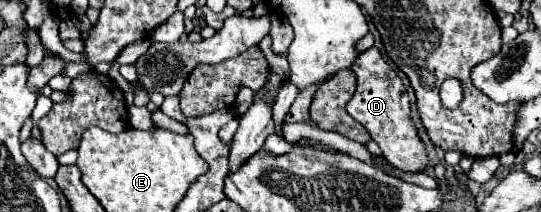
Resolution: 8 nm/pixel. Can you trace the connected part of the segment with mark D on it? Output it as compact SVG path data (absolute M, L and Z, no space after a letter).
M371 46L369 50L357 56L351 70L357 76L357 90L347 104L347 112L367 128L371 138L379 144L385 154L385 160L405 172L423 172L429 168L429 160L425 154L423 140L417 134L415 124L409 116L409 96L401 78L393 72L393 68L381 58L379 50Z

